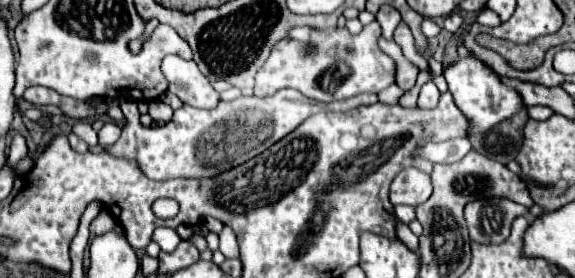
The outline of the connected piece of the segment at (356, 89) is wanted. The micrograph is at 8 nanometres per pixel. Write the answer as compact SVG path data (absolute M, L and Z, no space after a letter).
M369 23L361 33L351 35L347 27L329 27L317 31L311 27L293 27L285 39L281 39L263 67L255 75L255 95L267 97L279 89L295 87L309 99L331 103L347 99L359 93L379 93L395 81L395 63L385 55L377 39L381 35L379 23Z

